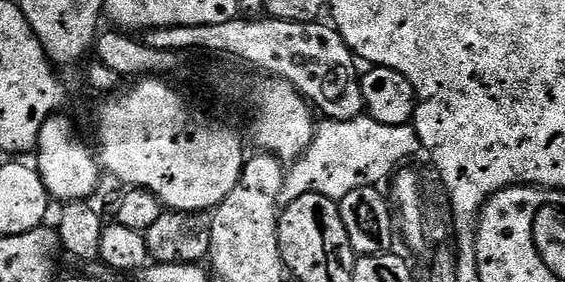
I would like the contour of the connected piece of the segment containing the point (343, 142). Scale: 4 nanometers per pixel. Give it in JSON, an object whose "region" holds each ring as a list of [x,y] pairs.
{"region":[[[368,115],[354,120],[325,118],[317,124],[312,143],[289,166],[280,191],[279,206],[286,208],[306,194],[320,194],[338,202],[352,190],[383,184],[382,181],[387,180],[400,164],[407,162],[404,160],[420,155],[422,150],[413,124],[380,124]]]}

